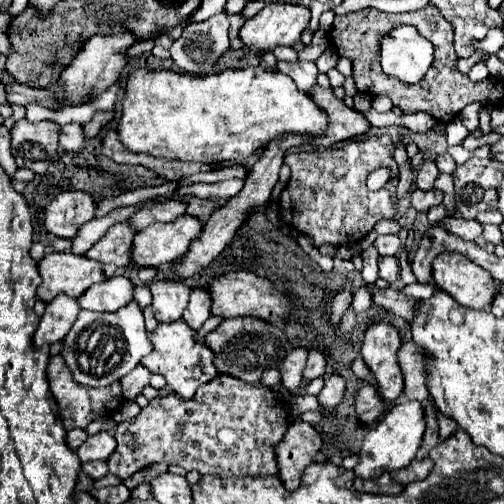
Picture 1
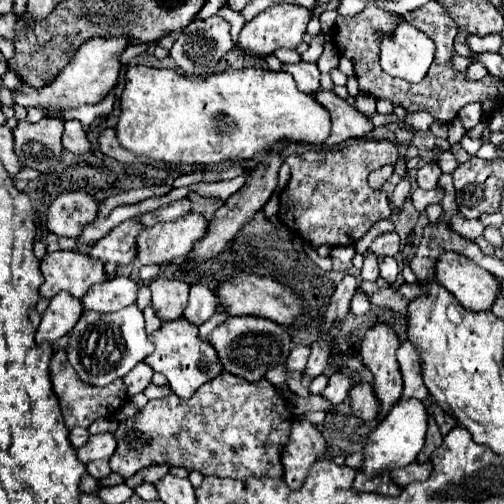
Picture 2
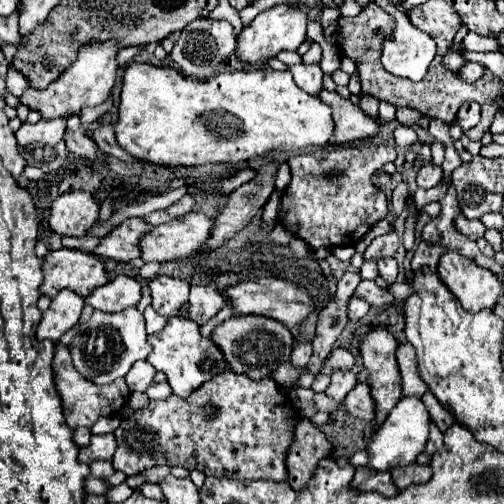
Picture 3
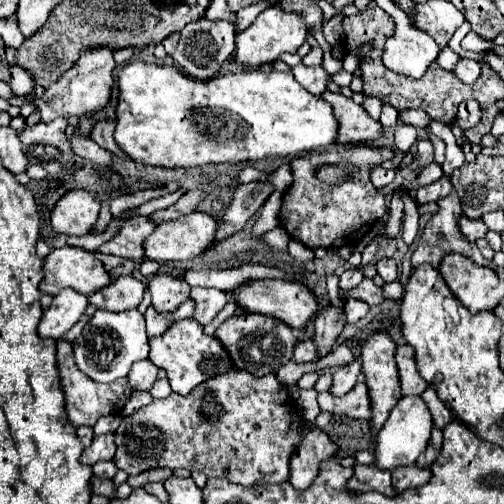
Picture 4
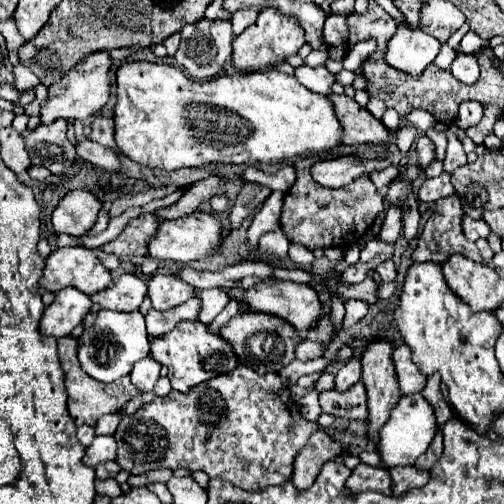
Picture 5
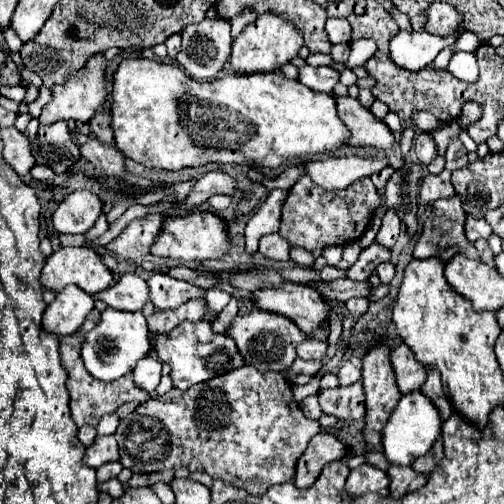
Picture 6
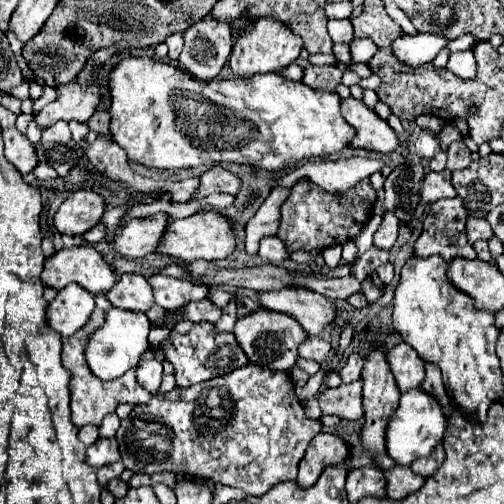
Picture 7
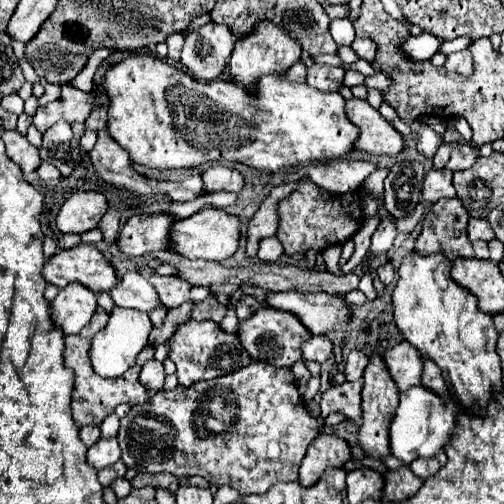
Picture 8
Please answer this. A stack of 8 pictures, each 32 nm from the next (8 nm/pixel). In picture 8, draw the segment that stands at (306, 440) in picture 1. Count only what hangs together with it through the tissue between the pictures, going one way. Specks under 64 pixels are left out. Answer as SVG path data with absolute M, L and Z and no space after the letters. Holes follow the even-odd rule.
M322 432L308 446L308 452L300 464L298 482L308 488L318 482L326 468L344 466L350 458L350 446L342 438Z

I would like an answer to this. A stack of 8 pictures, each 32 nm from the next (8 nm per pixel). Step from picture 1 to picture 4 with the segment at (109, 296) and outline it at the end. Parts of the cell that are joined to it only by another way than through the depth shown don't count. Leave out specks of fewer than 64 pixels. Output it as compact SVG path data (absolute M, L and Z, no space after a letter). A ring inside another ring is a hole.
M118 276L108 286L96 290L88 298L88 302L100 310L124 312L130 308L138 308L142 294L144 294L144 288L146 286L134 276Z

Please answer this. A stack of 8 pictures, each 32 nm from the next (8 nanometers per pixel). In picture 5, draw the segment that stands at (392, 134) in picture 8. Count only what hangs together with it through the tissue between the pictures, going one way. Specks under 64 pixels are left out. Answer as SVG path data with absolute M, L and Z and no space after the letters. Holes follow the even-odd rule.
M332 92L326 96L332 100L334 112L344 128L342 144L382 144L390 138L384 124L376 120L366 108L358 106L352 98Z

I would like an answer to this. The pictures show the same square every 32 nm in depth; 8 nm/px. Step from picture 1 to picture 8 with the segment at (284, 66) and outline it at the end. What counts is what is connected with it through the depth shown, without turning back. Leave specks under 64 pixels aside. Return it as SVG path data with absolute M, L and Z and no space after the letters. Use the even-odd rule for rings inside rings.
M326 64L310 66L308 76L306 76L306 84L310 84L316 90L322 90L322 92L338 90L342 86L342 80L344 80L344 70L326 66Z

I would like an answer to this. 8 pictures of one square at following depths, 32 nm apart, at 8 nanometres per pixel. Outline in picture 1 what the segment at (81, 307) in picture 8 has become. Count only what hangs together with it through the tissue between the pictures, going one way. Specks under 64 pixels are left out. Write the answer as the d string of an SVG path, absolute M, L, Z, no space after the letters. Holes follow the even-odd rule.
M64 294L56 296L46 306L46 312L40 318L40 324L32 338L32 346L40 348L42 344L60 342L66 336L66 332L72 328L78 312L80 312L80 306L74 298L64 296Z

